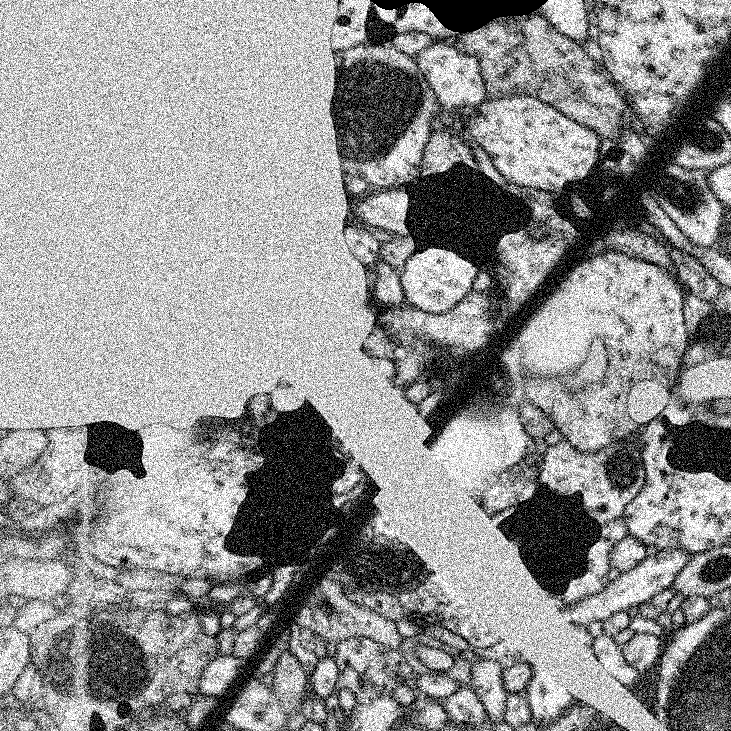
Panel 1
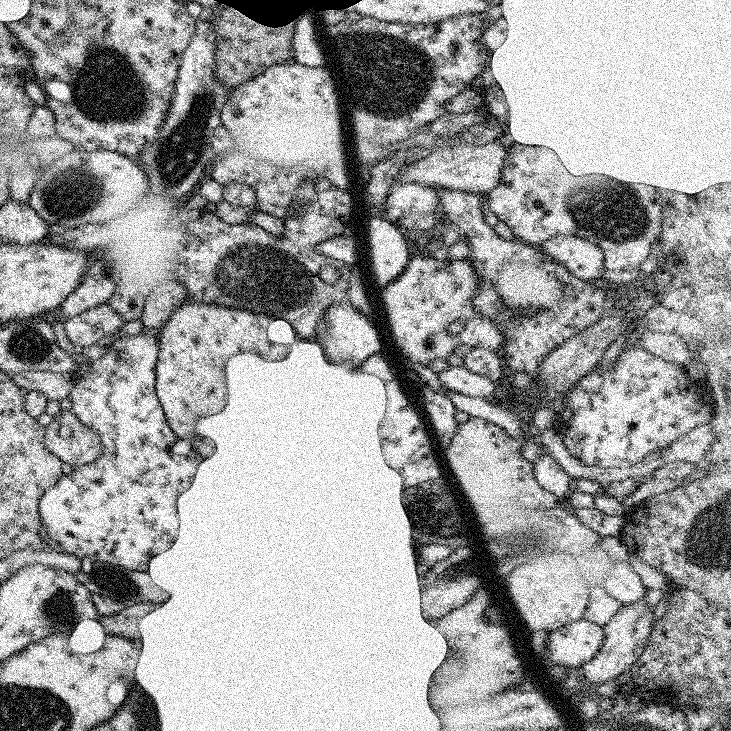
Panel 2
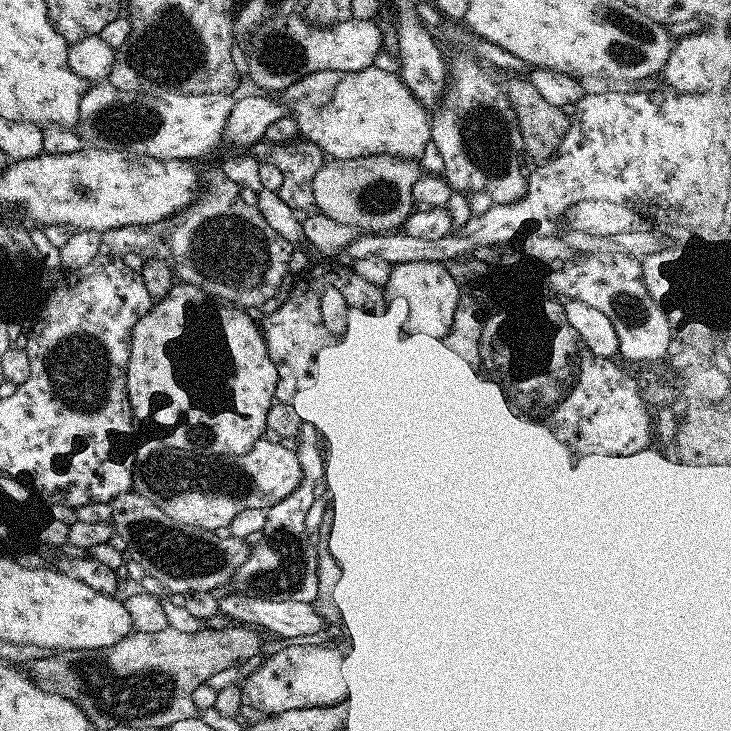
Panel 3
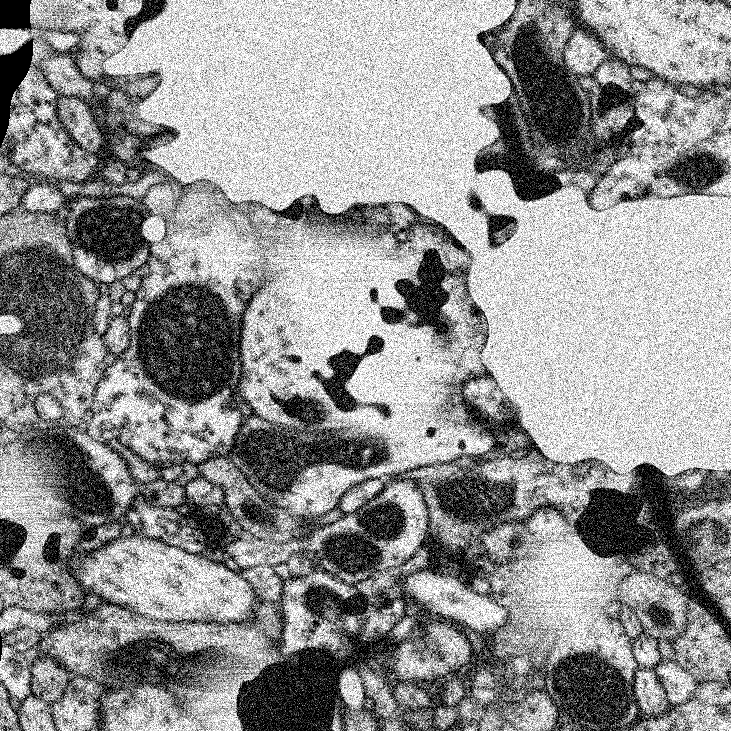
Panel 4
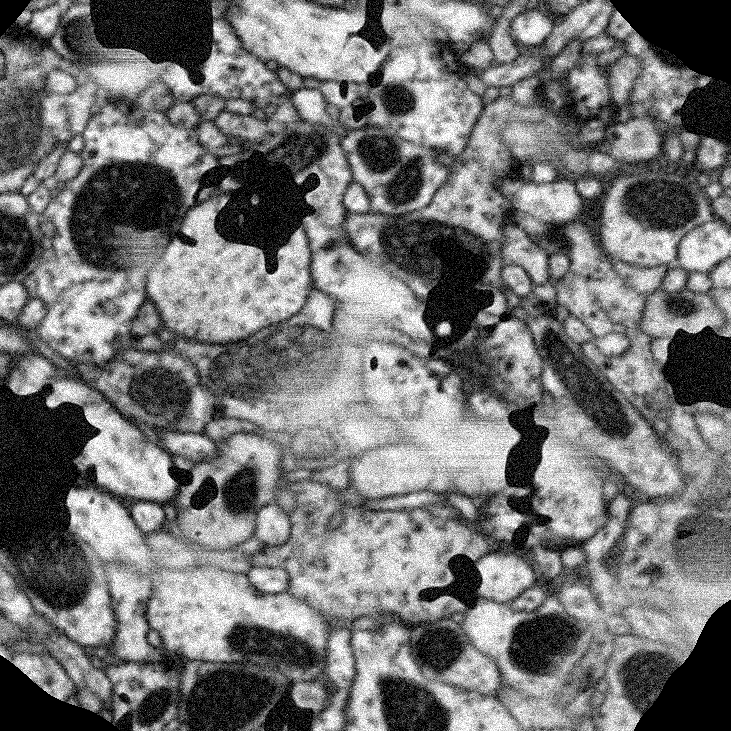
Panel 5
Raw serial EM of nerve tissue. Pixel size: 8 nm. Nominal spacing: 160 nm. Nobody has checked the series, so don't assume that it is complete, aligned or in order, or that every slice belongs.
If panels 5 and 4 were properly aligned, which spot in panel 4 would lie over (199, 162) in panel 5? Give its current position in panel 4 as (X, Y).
(202, 432)

